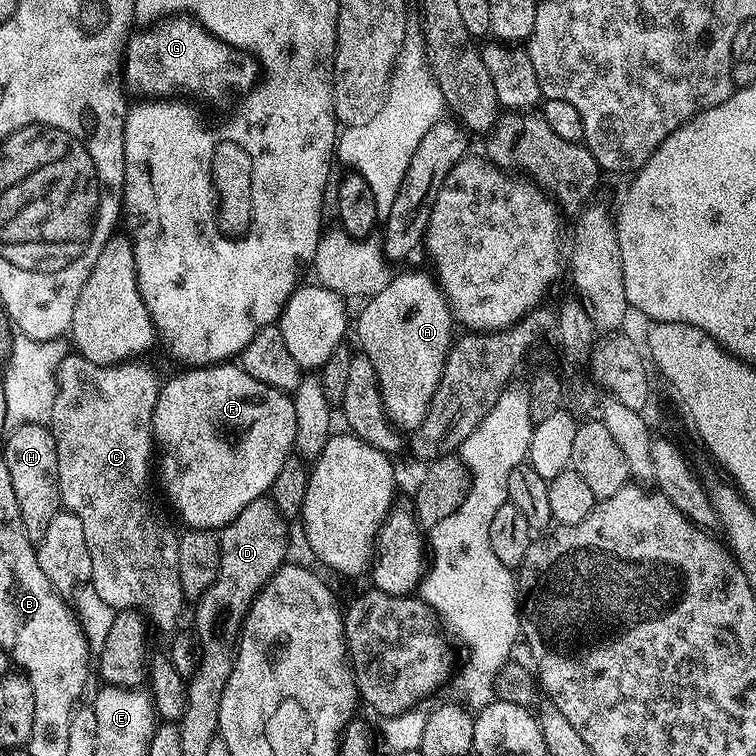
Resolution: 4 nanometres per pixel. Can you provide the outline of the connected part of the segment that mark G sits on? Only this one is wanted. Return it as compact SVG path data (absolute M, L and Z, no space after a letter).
M172 13L161 17L138 32L133 31L128 38L128 47L124 54L123 79L127 87L132 88L140 98L174 98L170 96L193 96L196 100L205 100L208 104L224 104L227 100L243 98L256 87L262 76L260 61L251 52L235 48L222 38L206 30L204 25L187 13Z

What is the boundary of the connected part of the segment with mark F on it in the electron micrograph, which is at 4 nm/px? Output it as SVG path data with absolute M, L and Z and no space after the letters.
M232 362L223 364L213 364L211 366L192 366L188 372L180 372L173 380L165 379L160 385L158 402L154 408L154 422L152 423L152 434L155 447L164 457L159 457L158 472L164 475L164 492L168 495L167 503L176 507L176 512L185 520L188 528L211 528L213 530L223 530L250 502L261 499L271 489L274 478L278 478L278 470L293 455L296 447L296 419L294 418L294 402L291 395L286 392L279 392L277 388L266 386L258 382L258 378L250 378L243 368Z

